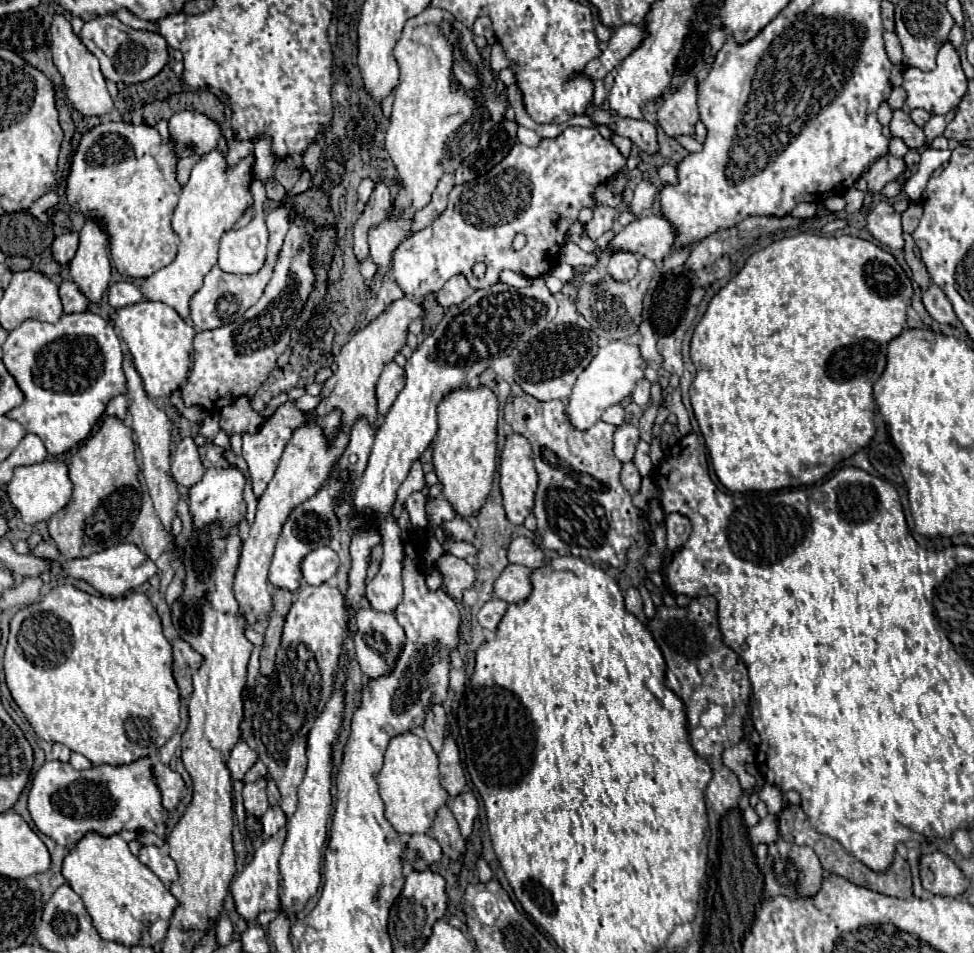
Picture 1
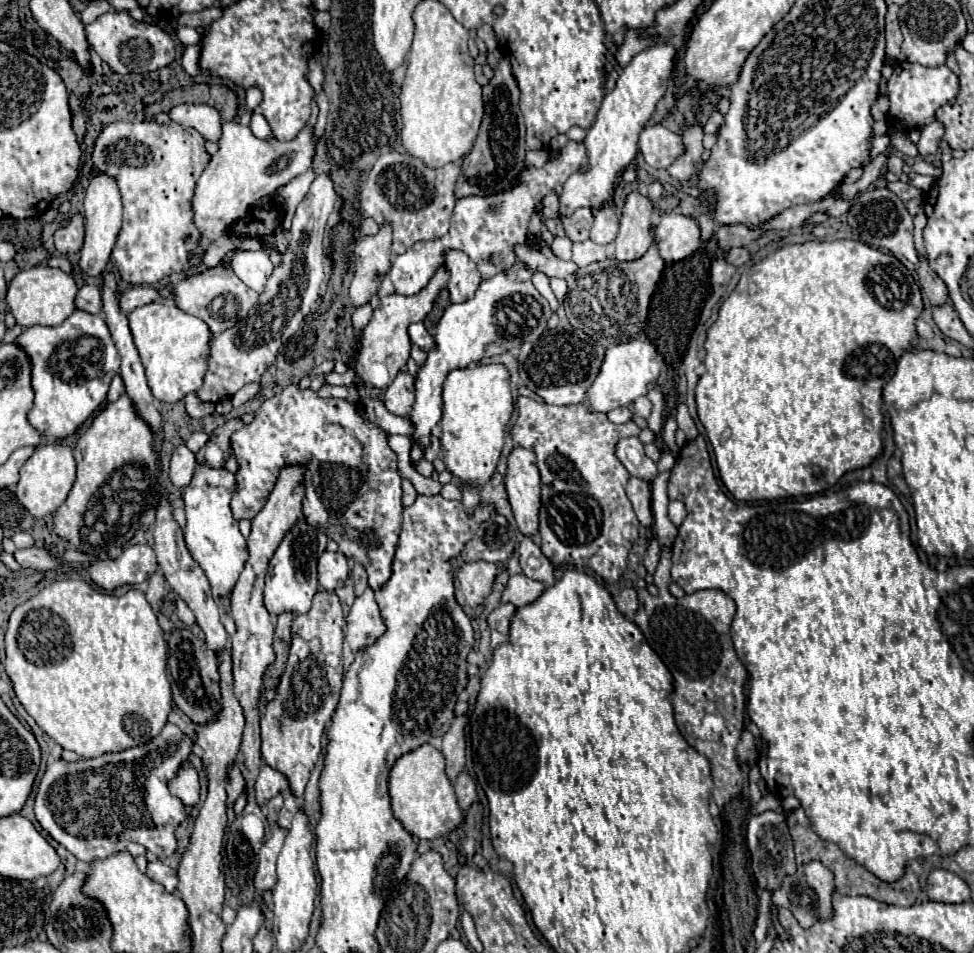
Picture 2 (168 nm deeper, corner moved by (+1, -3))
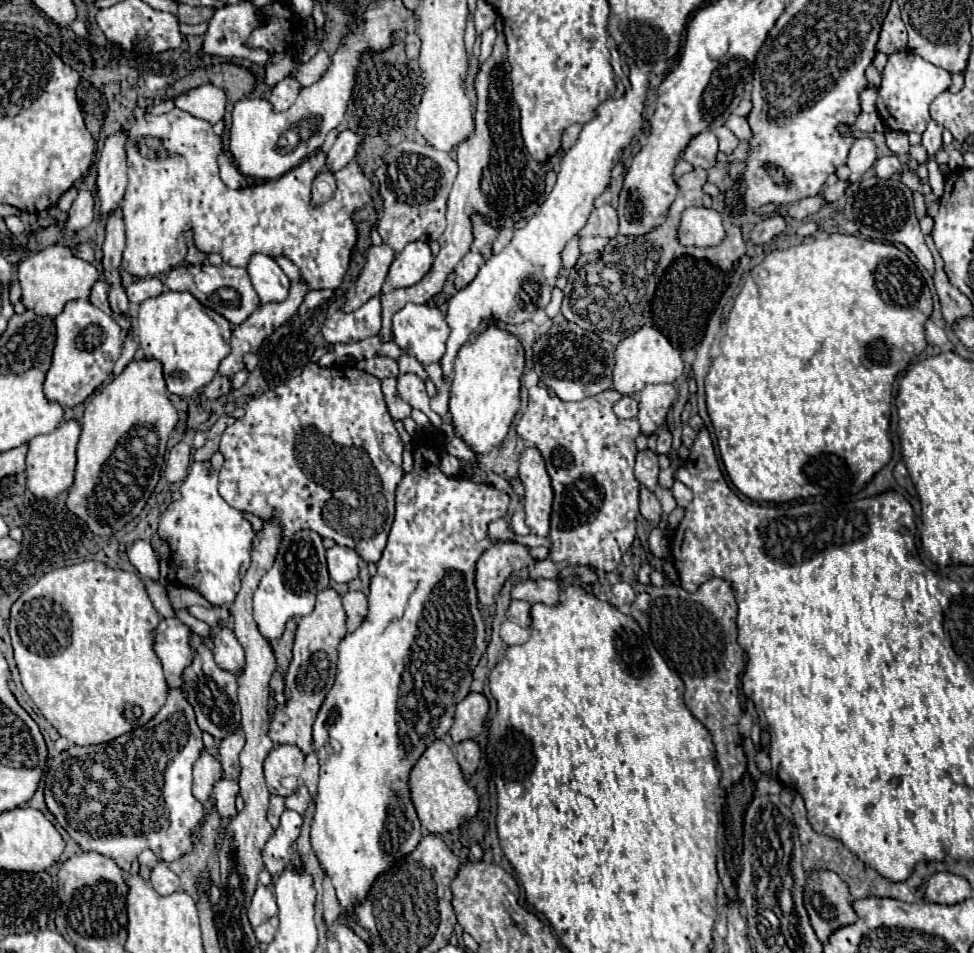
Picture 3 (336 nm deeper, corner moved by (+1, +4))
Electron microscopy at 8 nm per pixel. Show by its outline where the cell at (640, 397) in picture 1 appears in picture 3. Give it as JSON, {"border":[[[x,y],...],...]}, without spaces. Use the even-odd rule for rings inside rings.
{"border":[[[648,385],[640,393],[640,413],[638,421],[642,427],[642,433],[650,435],[660,425],[664,425],[666,413],[676,397],[676,389],[672,385]]]}

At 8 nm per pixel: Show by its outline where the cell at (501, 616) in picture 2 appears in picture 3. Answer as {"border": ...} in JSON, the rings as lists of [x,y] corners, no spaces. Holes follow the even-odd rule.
{"border":[[[512,601],[506,611],[506,619],[520,625],[520,627],[528,627],[530,625],[530,603]]]}

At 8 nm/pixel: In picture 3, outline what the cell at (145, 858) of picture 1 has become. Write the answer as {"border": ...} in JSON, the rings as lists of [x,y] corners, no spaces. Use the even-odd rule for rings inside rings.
{"border":[[[162,861],[156,863],[156,867],[152,869],[152,875],[150,875],[150,885],[160,893],[160,895],[170,895],[178,889],[180,881],[178,881],[178,875]]]}

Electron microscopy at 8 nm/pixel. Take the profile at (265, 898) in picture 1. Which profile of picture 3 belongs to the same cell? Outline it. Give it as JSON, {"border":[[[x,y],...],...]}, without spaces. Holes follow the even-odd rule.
{"border":[[[286,809],[280,817],[280,827],[262,847],[262,859],[270,875],[278,875],[288,865],[292,857],[294,841],[300,835],[300,827],[302,827],[302,815]]]}

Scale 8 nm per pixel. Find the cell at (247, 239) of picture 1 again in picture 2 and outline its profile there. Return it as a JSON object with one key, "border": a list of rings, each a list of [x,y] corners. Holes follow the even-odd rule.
{"border":[[[232,250],[228,252],[228,262],[230,268],[234,270],[234,274],[246,284],[250,286],[254,292],[264,292],[264,284],[268,280],[268,276],[274,270],[274,264],[270,262],[268,254],[258,250],[258,252],[240,252],[240,250]]]}

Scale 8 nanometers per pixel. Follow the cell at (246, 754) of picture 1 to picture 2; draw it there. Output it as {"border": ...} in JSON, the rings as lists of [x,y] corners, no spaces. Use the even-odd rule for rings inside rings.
{"border":[[[234,766],[230,770],[230,776],[228,776],[228,786],[226,786],[228,800],[226,800],[226,806],[232,808],[242,792],[244,792],[244,778],[242,778],[242,772],[238,770],[238,766]]]}

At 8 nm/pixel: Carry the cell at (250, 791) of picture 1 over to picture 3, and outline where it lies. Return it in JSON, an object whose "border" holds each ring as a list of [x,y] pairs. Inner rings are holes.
{"border":[[[292,745],[274,747],[264,761],[264,777],[268,791],[272,795],[282,795],[282,797],[294,793],[297,786],[292,787],[292,785],[302,773],[304,761],[305,755]]]}

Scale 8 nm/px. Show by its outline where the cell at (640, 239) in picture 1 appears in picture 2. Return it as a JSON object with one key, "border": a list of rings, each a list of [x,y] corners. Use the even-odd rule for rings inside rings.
{"border":[[[664,212],[660,216],[660,222],[654,226],[654,242],[658,242],[660,254],[666,262],[678,262],[688,258],[690,254],[694,254],[700,246],[702,246],[702,238],[700,238],[700,226],[696,224],[694,218],[688,218],[684,214],[676,214],[676,212]]]}

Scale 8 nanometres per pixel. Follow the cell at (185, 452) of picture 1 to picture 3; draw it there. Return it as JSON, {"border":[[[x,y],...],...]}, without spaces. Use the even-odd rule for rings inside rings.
{"border":[[[178,443],[172,447],[172,451],[168,453],[168,461],[166,461],[166,479],[170,483],[182,481],[188,475],[188,467],[190,467],[190,455],[192,449],[186,443]]]}

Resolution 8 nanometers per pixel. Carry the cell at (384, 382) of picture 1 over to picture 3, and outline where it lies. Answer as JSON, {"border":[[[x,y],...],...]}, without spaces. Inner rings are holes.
{"border":[[[414,373],[398,375],[398,395],[414,409],[420,409],[422,413],[426,413],[434,427],[438,427],[442,423],[442,419],[430,409],[430,405],[428,405],[430,399],[428,399],[426,387],[424,387],[424,381],[418,375],[414,375]]]}

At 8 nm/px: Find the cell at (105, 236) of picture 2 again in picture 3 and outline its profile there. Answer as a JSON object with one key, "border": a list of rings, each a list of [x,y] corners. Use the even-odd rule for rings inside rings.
{"border":[[[124,133],[108,137],[104,149],[96,161],[96,187],[100,201],[100,215],[108,217],[118,211],[126,191],[126,153]]]}

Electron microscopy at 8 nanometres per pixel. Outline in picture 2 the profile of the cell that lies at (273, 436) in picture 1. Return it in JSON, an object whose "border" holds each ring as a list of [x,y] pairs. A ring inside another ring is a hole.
{"border":[[[298,384],[286,386],[282,392],[264,400],[264,404],[254,412],[254,420],[232,434],[232,456],[238,460],[236,490],[232,492],[230,508],[236,520],[252,520],[266,504],[278,474],[286,466],[304,466],[306,496],[302,500],[304,520],[324,532],[328,538],[336,540],[340,552],[346,558],[360,562],[368,574],[368,584],[378,590],[386,578],[390,578],[390,562],[398,544],[398,534],[402,526],[402,476],[398,474],[398,456],[388,446],[388,434],[362,418],[360,408],[342,398],[320,398],[314,390],[300,390]]]}

